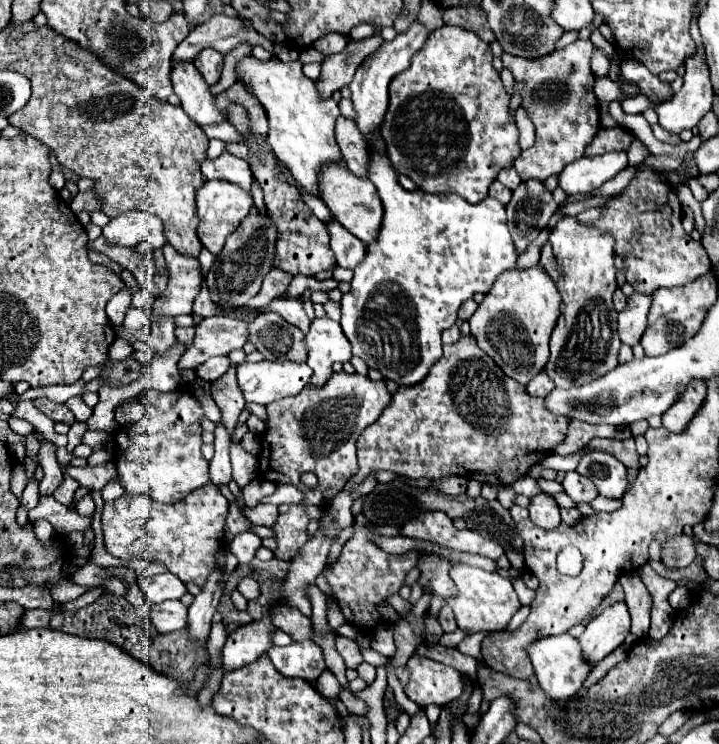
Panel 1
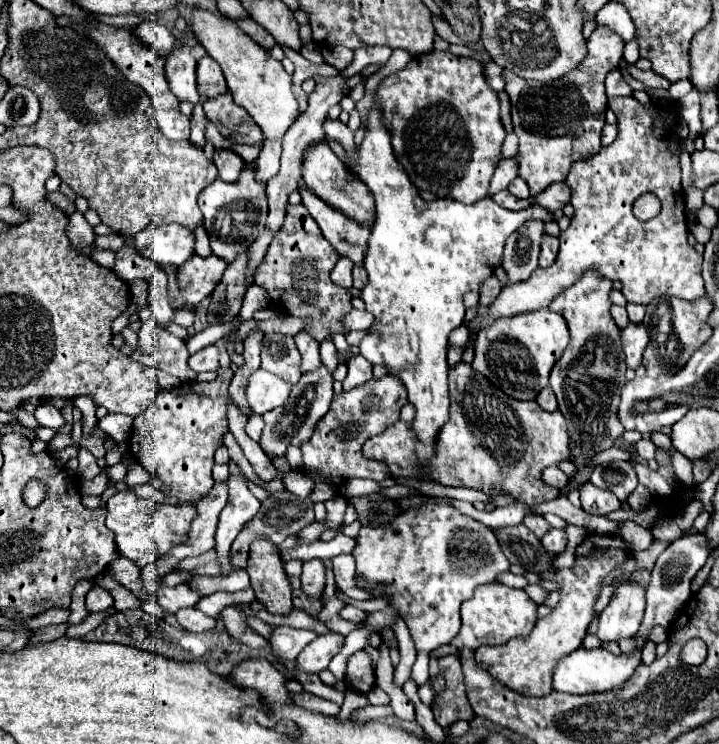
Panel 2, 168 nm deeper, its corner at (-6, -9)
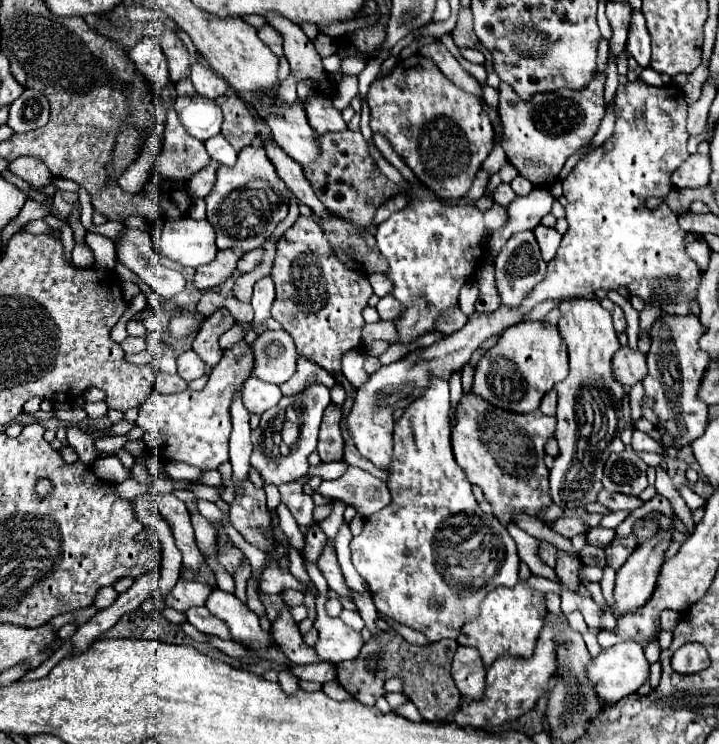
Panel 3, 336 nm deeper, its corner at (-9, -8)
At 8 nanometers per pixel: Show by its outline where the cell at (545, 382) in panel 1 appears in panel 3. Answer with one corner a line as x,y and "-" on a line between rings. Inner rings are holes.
551,389
541,401
541,411
551,417
551,415
555,415
555,407
557,407
557,393

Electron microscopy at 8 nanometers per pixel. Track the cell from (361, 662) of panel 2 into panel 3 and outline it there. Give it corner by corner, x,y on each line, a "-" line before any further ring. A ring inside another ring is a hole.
383,631
381,637
375,637
373,635
363,645
363,649
361,649
361,653
359,653
357,659
353,659
353,661
341,661
339,665
335,665
337,667
337,681
357,701
361,701
365,705
375,705
375,701
381,695
385,695
385,689
383,689
385,681
397,675
399,679
403,679
403,693
417,705
417,709
421,711
421,715
427,721
443,721
449,713
453,713
461,705
461,693
455,687
455,681
453,681
453,687
451,687
451,661
453,661
455,649
457,649
457,641
451,641
451,639
445,639
445,641
439,641
439,643
429,643
425,647
419,647
419,645
407,643
397,631

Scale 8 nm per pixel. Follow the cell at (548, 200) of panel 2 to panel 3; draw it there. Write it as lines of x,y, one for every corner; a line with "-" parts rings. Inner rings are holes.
535,187
527,197
515,197
515,201
511,201
507,209
507,225
503,225
503,229
499,229
499,233
491,235
489,241
489,253
495,257
499,253
499,249
503,247
503,243
507,243
507,239
513,233
519,231
527,231
527,229
535,229
541,219
551,211
555,197
549,193
549,189
539,189

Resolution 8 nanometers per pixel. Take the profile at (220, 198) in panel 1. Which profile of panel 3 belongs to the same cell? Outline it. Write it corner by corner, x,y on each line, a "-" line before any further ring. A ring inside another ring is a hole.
249,145
247,149
241,149
233,167
219,165
213,191
205,197
207,219
215,227
217,247
241,247
245,253
261,247
275,229
275,225
287,217
287,193
287,185
277,177
275,167
271,165
263,147

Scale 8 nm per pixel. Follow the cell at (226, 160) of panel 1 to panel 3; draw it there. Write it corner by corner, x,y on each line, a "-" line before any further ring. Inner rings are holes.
215,135
211,139
205,141
205,147
207,147
207,153
211,159
223,163
223,165
235,165
237,161
237,151
227,143
227,139
223,139
223,135

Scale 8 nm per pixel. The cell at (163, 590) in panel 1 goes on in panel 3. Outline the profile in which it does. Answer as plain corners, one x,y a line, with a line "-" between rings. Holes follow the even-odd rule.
177,581
177,585
171,589
171,593
163,601
167,607
173,607
175,611
185,613
191,607
205,605
209,593
211,593
211,587
199,581

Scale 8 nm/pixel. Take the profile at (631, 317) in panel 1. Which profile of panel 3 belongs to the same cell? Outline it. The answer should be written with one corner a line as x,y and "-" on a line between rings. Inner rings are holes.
621,347
615,353
615,357
611,361
611,369
613,369
615,381
623,387
633,387
635,383
639,383
647,377
645,355
639,351
631,351
629,347

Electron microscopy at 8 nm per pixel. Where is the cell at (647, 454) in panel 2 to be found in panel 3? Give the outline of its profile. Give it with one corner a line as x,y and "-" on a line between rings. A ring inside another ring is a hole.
633,431
633,439
631,439
631,447
635,451
651,451
651,453
663,453
663,449
659,447
659,443
655,443
647,433
641,431

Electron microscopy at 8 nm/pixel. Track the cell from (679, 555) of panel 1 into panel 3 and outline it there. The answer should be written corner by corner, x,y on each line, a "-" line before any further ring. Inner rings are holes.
625,641
611,649
603,649
599,657
593,659
593,663
587,667
589,679
597,691
597,695
605,703
621,701
627,695
633,695
649,677
649,663
643,655
643,647
637,641

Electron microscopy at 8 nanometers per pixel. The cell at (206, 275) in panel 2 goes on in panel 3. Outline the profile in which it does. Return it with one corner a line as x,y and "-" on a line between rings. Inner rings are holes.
223,249
217,253
217,257
211,263
197,267
197,273
195,273
197,289
201,291
213,289
223,281
227,281
229,275
235,271
235,265
241,259
241,255
243,255
241,249

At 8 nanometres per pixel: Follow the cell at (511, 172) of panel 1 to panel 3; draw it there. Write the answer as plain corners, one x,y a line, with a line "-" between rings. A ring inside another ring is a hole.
515,177
513,181
511,181
511,187
513,187
513,191
517,193
517,195
529,195
531,193
531,189
533,189
533,185
531,185
531,181
527,181
525,177

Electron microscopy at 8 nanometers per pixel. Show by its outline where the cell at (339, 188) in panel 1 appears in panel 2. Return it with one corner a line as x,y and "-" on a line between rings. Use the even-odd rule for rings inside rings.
326,142
312,146
308,150
308,154
304,156
304,184
324,202
328,202
328,206
332,206
334,210
340,210
346,218
352,218
352,222
358,222
360,226
368,226
372,228
374,218
376,218
376,206
374,206
374,198
372,192
368,190
368,186
364,182
360,182
360,178
354,178
348,168
338,160
338,156
330,150
330,146

